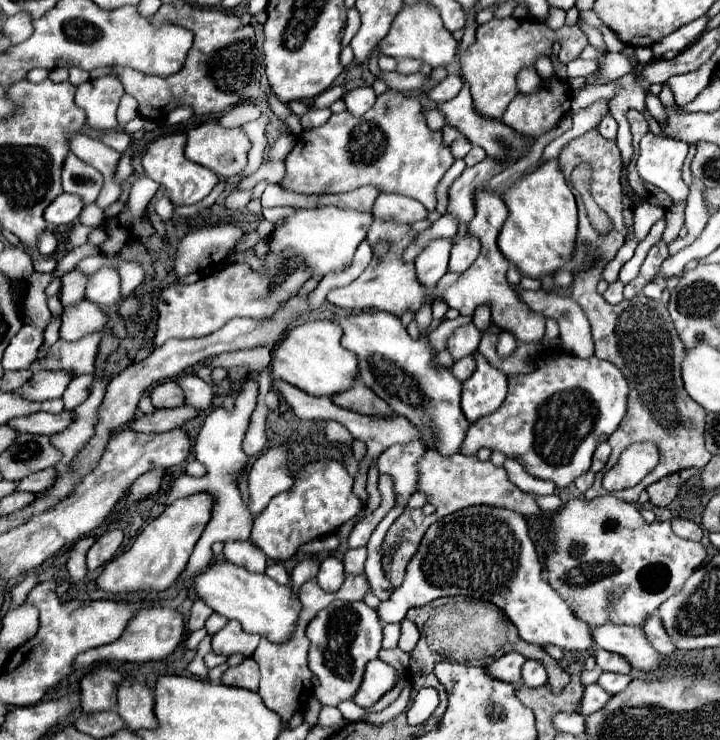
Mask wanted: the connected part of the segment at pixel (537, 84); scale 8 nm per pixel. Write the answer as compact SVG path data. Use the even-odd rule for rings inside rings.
M535 68L521 70L521 74L517 76L517 86L523 94L535 94L537 90L541 90L541 78L537 76Z

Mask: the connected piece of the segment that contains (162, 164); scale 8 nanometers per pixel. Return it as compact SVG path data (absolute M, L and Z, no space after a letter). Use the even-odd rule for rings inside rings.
M169 134L169 136L161 136L157 138L145 152L143 156L143 170L145 176L149 176L151 180L159 182L165 190L167 190L167 198L175 204L175 206L189 206L189 204L197 204L201 202L205 196L209 196L209 192L215 188L215 184L219 182L219 176L213 174L209 168L199 166L195 162L189 162L183 156L183 148L185 148L185 134Z

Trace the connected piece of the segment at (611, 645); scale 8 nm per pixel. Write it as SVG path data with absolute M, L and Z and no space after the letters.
M605 622L605 626L595 626L591 634L597 648L619 652L639 670L653 672L663 664L663 656L651 648L639 626L613 626L613 622Z

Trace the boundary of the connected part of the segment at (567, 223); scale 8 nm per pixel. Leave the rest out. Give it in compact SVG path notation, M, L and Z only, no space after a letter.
M547 160L525 172L501 194L501 198L507 202L509 216L499 232L497 244L503 256L513 262L521 274L543 278L571 260L577 236L577 204L557 160Z

